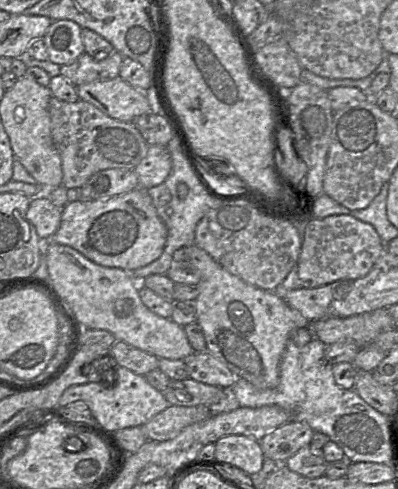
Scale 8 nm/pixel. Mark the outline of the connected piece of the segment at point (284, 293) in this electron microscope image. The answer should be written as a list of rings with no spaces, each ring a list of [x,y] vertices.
[[[338,280],[317,288],[300,288],[285,290],[281,284],[273,291],[282,298],[291,308],[298,310],[308,321],[318,321],[328,315],[328,307],[334,299],[343,298],[352,287],[355,280]]]

